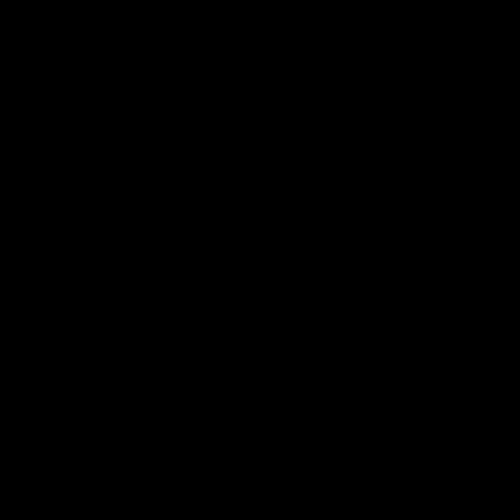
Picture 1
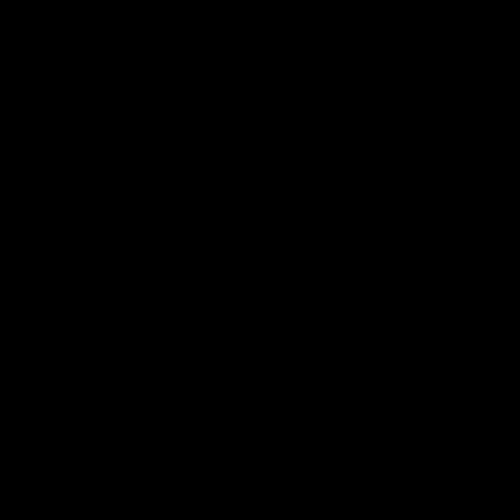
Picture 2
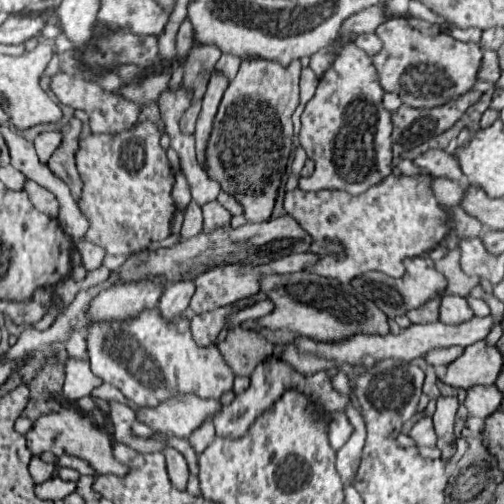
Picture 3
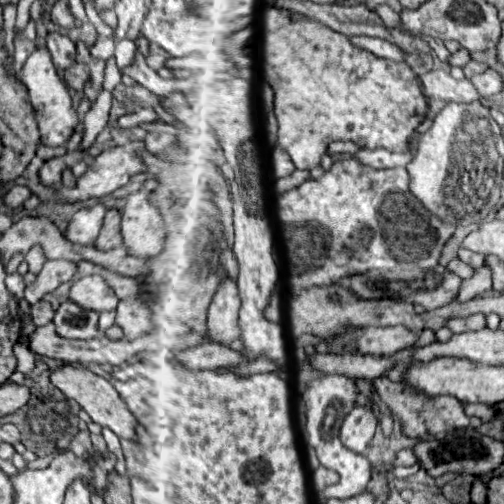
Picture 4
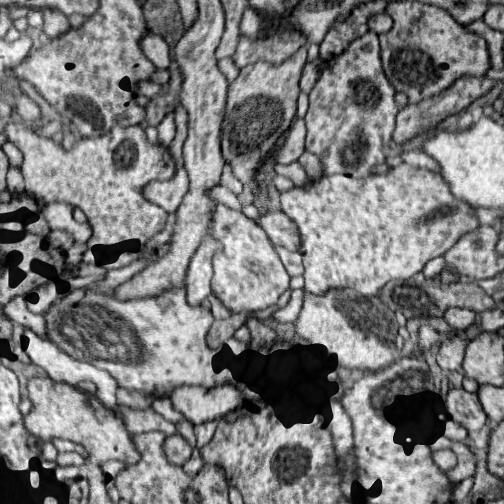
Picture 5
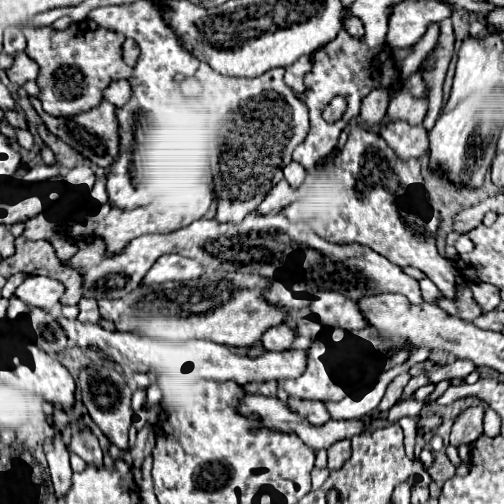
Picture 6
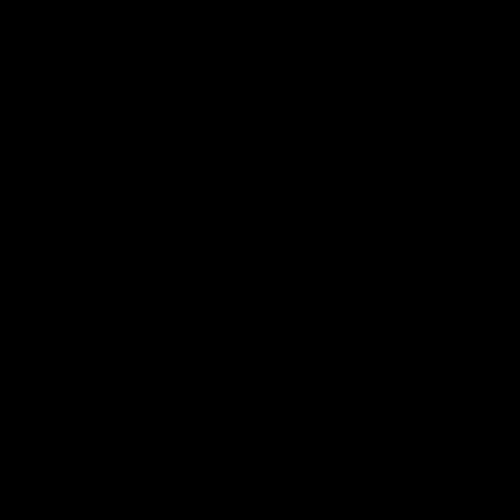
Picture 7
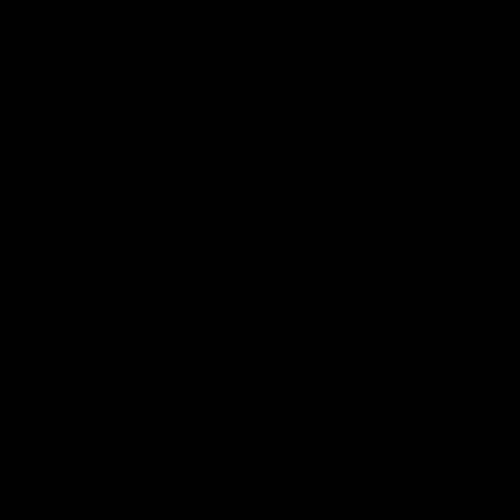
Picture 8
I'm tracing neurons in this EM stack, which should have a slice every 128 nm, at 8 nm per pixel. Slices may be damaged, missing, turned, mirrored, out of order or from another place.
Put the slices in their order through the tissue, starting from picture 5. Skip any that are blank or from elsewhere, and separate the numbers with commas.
5, 3, 6, 4

